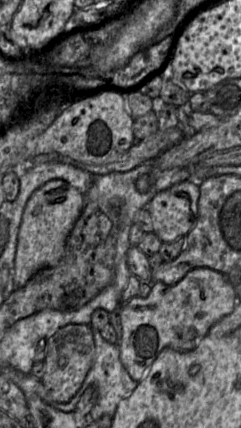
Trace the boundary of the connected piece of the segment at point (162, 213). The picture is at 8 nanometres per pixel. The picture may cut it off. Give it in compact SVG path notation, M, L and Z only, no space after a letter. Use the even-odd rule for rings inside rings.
M188 179L157 193L147 205L153 232L164 243L186 237L198 218L199 182Z

